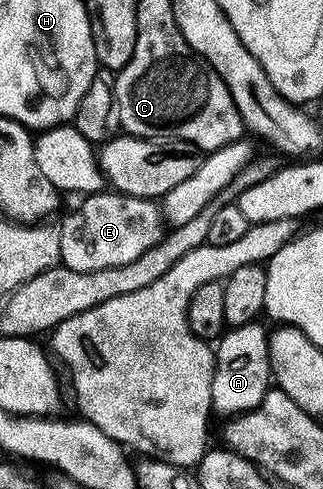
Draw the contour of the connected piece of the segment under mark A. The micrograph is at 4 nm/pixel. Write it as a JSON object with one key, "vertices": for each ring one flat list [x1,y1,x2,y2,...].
{"vertices":[[252,322,250,324,243,324,242,327,238,328,229,328,220,338,217,342,217,345,215,346,214,352,216,355,216,363,215,363,215,373,214,373,214,381,211,384,211,401,212,401,212,407,213,410,219,414,222,413,224,417,229,416,236,416,239,413,246,413,250,410,252,410,254,407,258,405,262,401,262,399,265,397,265,395,268,393,269,388,271,386,272,380,271,380,271,365,269,363,269,345,268,345,268,334,267,328,262,327,263,324,261,322]]}

